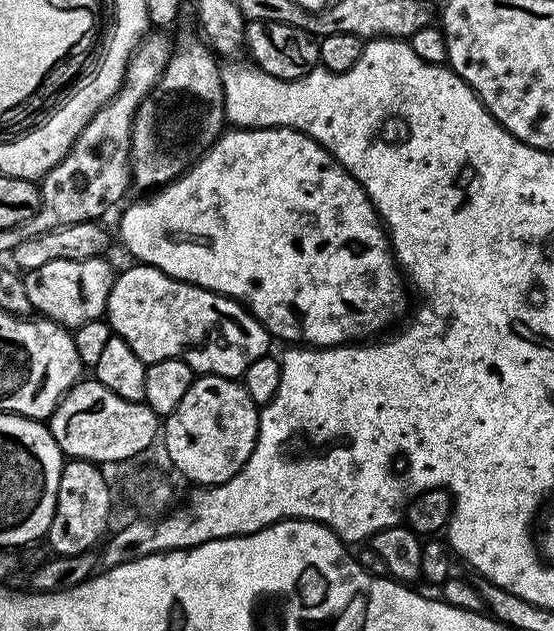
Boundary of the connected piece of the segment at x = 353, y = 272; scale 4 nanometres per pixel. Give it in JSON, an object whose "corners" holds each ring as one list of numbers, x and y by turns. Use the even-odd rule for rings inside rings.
{"corners":[[241,128,224,131,183,175,162,185,156,192,159,192,156,196,147,196,124,210,123,217,119,220,120,242,135,255,134,259,138,263,159,268,174,280,184,280,187,284,195,284,199,288,217,292,220,296,238,300,252,316,262,322,272,337,280,336,283,340,291,340,287,342,298,342,313,348,337,348,341,344,362,341,363,332,379,334,390,329,390,324,407,308,409,288,395,254,391,251,387,230,383,227,373,202,346,168,335,163,335,159,317,141,303,132,295,132,291,128]]}

